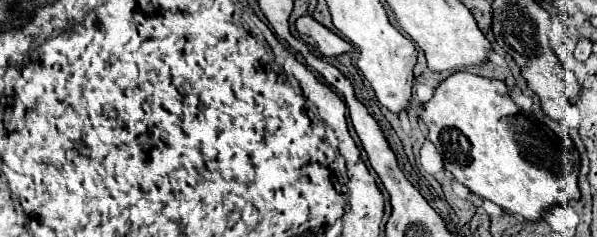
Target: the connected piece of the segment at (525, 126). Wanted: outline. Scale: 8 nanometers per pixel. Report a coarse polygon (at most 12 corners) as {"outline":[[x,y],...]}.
{"outline":[[455,72],[419,118],[445,168],[525,220],[579,198],[579,152],[501,80]]}

